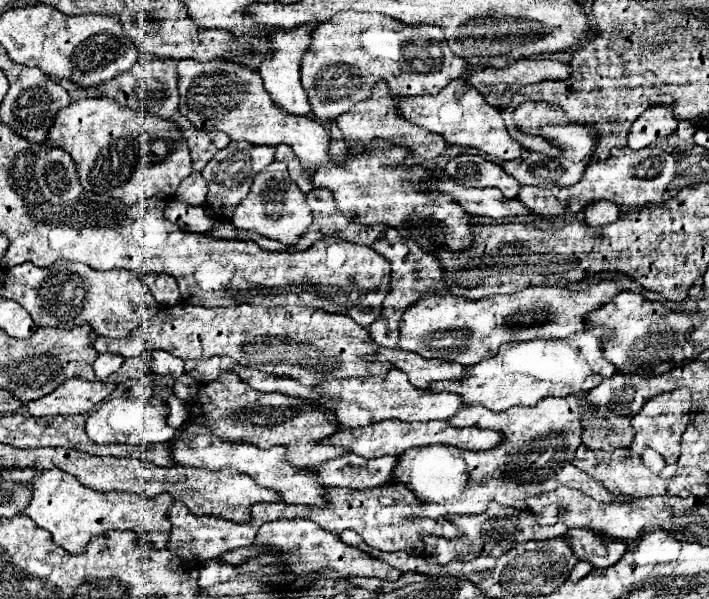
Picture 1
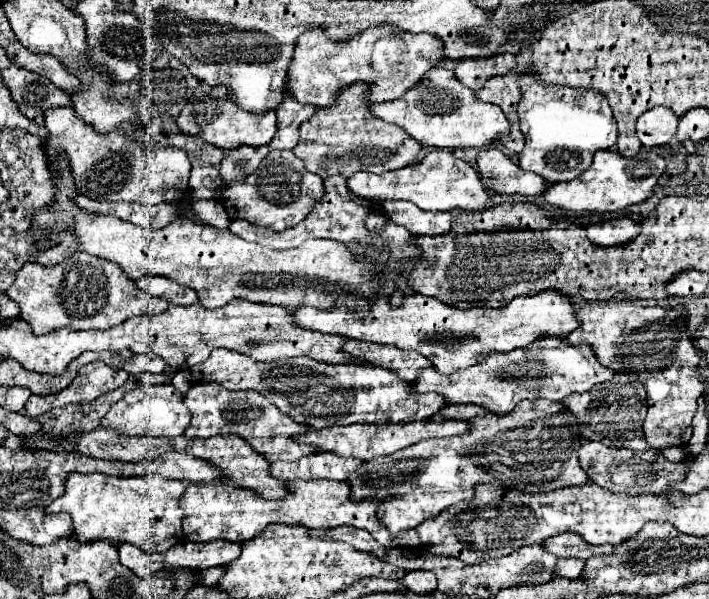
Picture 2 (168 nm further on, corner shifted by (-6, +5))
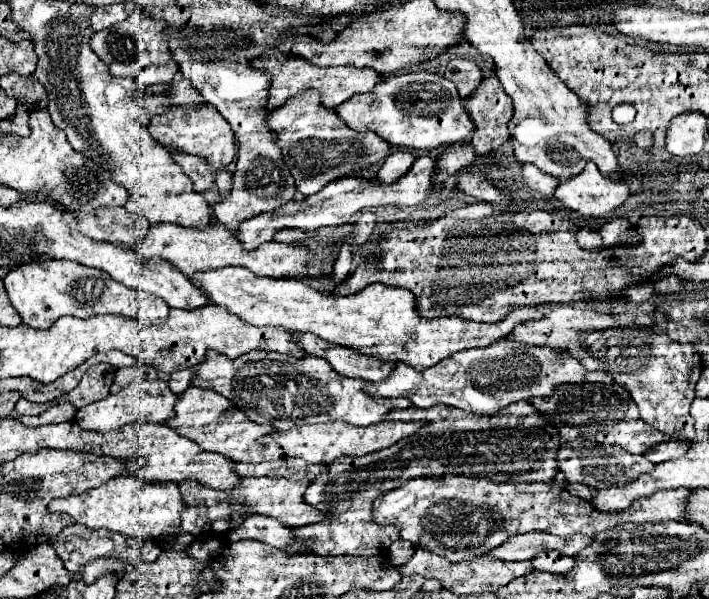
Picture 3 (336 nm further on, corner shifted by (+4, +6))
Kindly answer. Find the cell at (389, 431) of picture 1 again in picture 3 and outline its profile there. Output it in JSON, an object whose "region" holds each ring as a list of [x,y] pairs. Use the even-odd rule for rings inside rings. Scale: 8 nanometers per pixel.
{"region":[[[328,422],[328,424],[312,424],[312,426],[294,426],[286,432],[274,432],[274,440],[282,446],[286,456],[302,458],[310,464],[328,464],[340,456],[364,456],[378,452],[380,448],[388,448],[396,444],[400,438],[408,438],[414,434],[424,422],[378,422],[372,426],[352,426],[346,422]]]}

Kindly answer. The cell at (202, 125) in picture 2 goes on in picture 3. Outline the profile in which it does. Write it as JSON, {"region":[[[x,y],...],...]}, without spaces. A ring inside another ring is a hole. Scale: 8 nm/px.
{"region":[[[202,104],[202,106],[198,106],[198,110],[186,108],[186,106],[176,106],[176,108],[166,110],[164,114],[156,114],[150,120],[148,132],[162,146],[174,146],[188,154],[204,156],[216,168],[227,167],[236,158],[237,141],[234,132],[228,126],[228,122],[218,114],[218,110],[212,108],[210,104]]]}

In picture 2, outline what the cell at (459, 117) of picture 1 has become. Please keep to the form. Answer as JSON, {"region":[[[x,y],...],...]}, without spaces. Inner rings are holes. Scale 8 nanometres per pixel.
{"region":[[[444,67],[430,69],[418,85],[406,91],[400,99],[386,103],[372,103],[370,111],[386,123],[396,123],[412,139],[424,147],[444,149],[466,149],[466,147],[488,147],[496,137],[510,131],[508,119],[502,109],[494,103],[484,103],[474,97],[474,91],[464,87],[454,71]]]}

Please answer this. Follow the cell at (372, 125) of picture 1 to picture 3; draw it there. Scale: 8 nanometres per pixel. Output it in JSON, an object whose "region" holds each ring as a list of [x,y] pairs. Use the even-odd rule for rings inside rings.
{"region":[[[318,90],[296,94],[296,98],[290,98],[284,106],[270,112],[268,126],[278,134],[278,146],[282,148],[284,162],[296,180],[298,192],[304,196],[316,194],[330,180],[352,176],[358,170],[382,164],[394,150],[376,132],[356,132],[348,128],[336,110],[322,106]]]}

